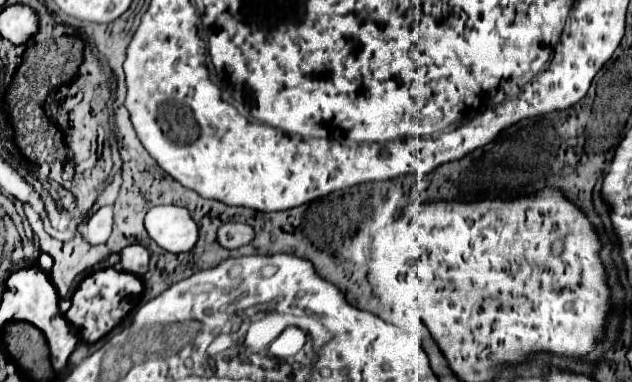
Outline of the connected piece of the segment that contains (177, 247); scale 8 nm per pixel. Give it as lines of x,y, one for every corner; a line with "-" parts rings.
154,206
144,216
148,236
166,252
188,252
198,240
198,226
186,208
180,206

